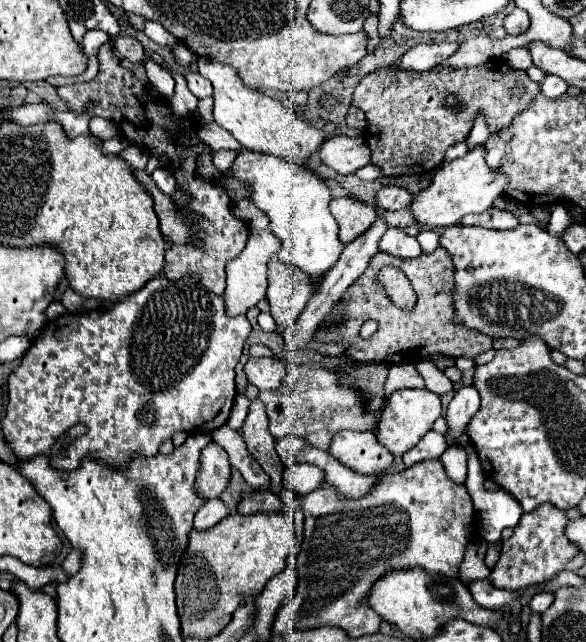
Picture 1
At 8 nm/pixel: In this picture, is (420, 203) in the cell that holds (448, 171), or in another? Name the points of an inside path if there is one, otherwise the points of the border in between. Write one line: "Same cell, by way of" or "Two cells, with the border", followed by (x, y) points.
Same cell, by way of (435, 188)

